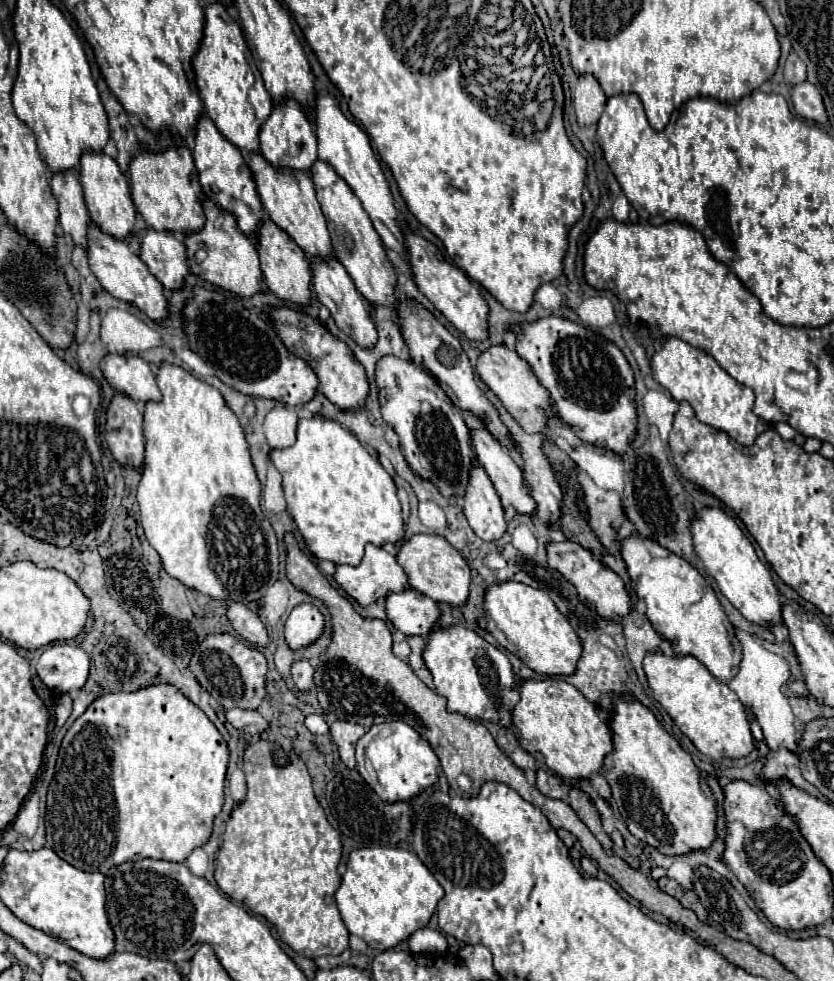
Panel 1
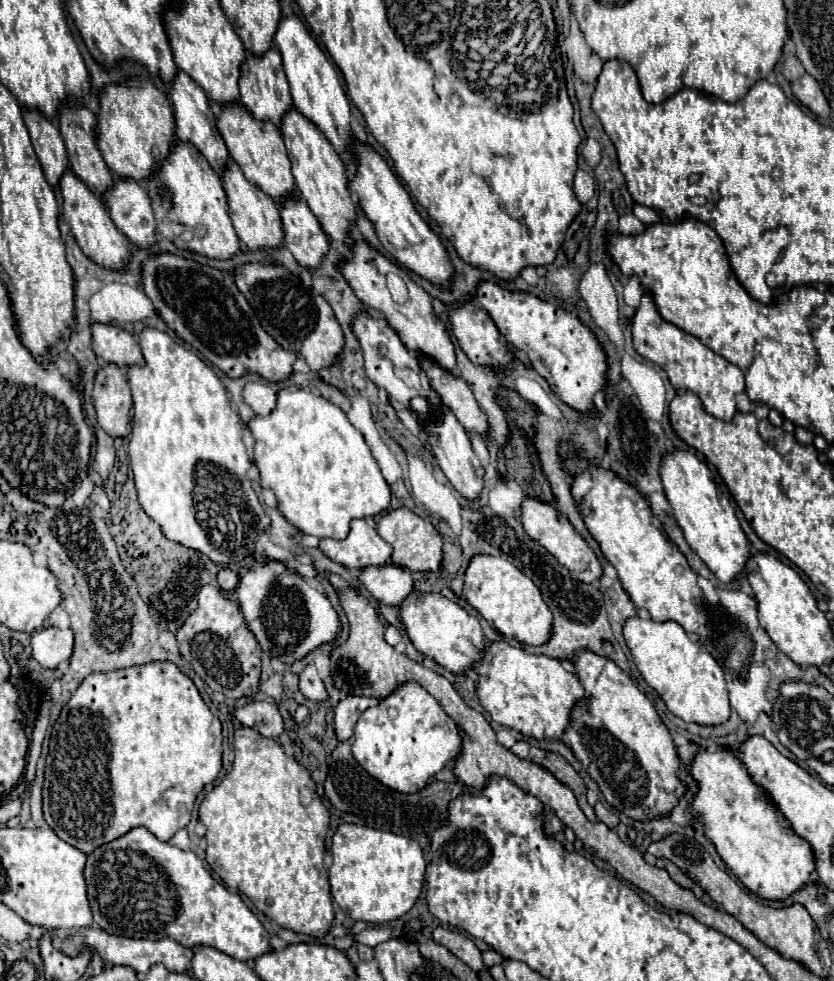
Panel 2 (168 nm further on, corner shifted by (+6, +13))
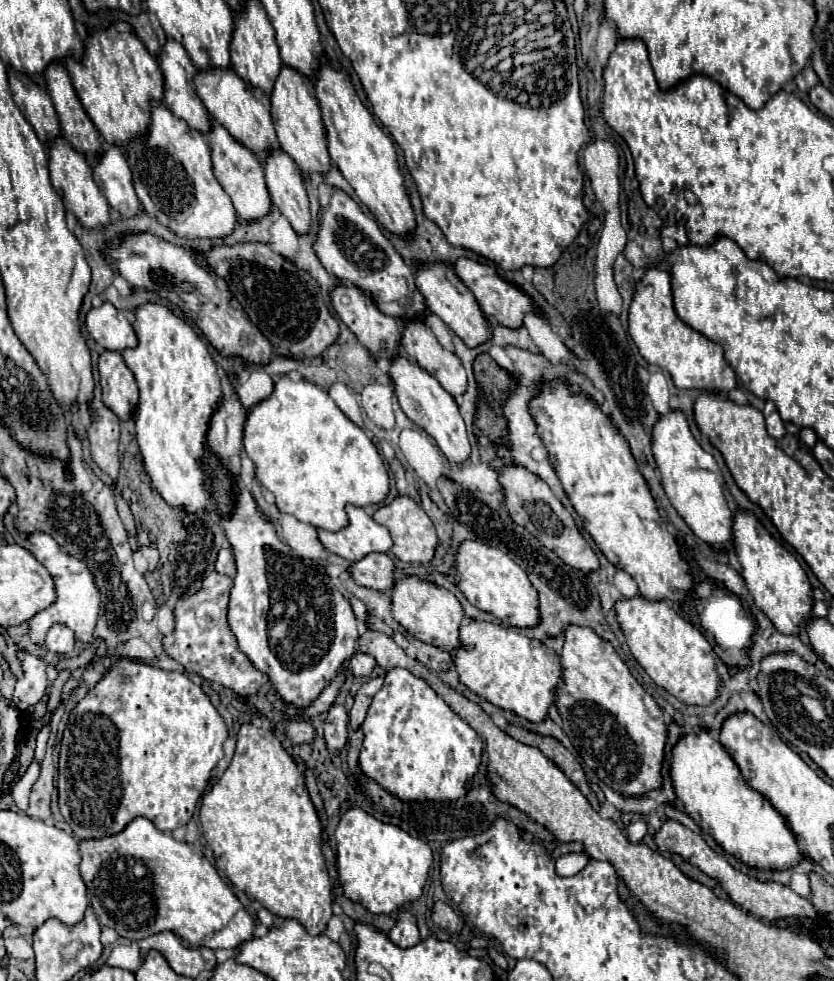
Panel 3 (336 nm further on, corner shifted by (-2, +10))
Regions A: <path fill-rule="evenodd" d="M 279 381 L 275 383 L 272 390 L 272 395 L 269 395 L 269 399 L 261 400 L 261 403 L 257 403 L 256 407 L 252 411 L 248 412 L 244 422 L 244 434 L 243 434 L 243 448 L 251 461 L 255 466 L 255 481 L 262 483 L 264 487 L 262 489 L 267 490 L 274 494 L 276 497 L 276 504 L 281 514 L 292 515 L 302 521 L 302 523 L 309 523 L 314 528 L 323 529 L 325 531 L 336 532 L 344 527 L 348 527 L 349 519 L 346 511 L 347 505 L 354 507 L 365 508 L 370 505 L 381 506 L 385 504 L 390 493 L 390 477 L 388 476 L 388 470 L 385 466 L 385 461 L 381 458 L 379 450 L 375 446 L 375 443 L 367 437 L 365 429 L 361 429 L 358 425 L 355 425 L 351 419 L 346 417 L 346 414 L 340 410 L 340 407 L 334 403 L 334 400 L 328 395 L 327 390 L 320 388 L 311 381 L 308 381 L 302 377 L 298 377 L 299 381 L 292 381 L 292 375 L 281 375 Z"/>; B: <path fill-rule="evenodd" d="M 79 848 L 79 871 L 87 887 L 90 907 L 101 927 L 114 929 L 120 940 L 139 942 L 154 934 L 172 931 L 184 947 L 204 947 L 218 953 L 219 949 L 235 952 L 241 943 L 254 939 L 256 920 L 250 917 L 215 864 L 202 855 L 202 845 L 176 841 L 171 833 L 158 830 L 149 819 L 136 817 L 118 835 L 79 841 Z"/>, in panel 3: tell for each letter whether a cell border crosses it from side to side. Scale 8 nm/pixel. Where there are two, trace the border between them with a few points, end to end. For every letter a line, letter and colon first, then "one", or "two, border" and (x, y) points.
A: one
B: one

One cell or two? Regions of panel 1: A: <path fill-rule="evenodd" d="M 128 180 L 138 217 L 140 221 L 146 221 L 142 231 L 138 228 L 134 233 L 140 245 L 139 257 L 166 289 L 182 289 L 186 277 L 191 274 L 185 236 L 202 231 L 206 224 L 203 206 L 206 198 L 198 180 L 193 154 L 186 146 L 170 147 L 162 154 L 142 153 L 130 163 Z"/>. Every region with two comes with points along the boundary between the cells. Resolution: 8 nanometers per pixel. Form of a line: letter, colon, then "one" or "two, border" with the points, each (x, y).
A: two, border (143, 226), (159, 231), (167, 230), (181, 233), (184, 236)

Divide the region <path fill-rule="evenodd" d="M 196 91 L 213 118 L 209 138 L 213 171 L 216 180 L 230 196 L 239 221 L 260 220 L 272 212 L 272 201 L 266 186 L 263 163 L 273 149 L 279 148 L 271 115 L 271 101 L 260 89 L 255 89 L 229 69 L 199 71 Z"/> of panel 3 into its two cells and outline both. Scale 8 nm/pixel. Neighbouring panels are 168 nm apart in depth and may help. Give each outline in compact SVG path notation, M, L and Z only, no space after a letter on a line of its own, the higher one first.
M232 68L199 71L195 83L197 95L212 116L213 122L222 125L238 143L250 150L261 164L273 149L279 148L271 115L271 101L260 89L245 83Z
M213 122L212 131L207 135L212 149L213 171L216 180L230 196L232 205L236 208L239 221L248 222L260 220L272 212L272 201L266 186L263 164L256 159L250 150L238 143L222 125Z

